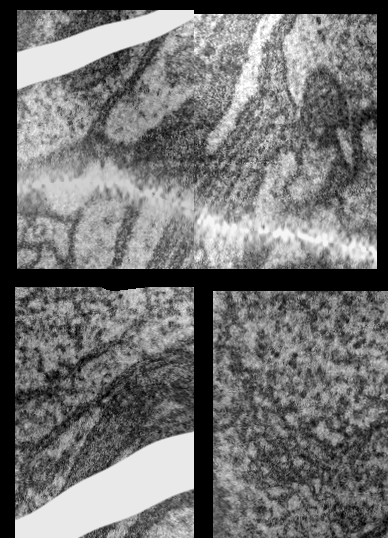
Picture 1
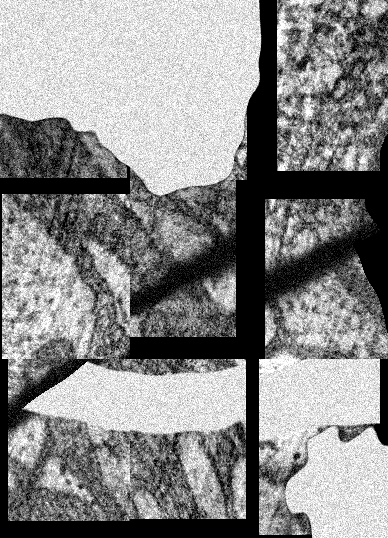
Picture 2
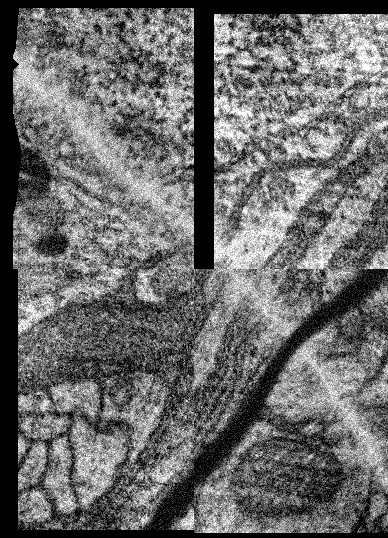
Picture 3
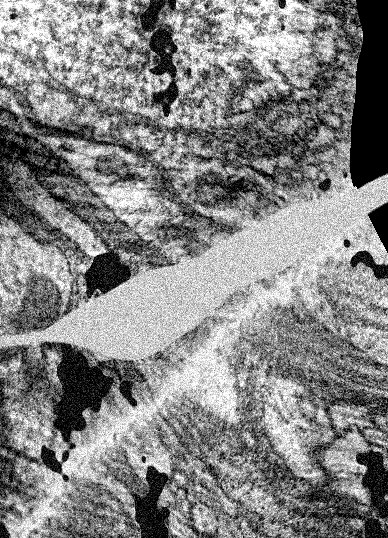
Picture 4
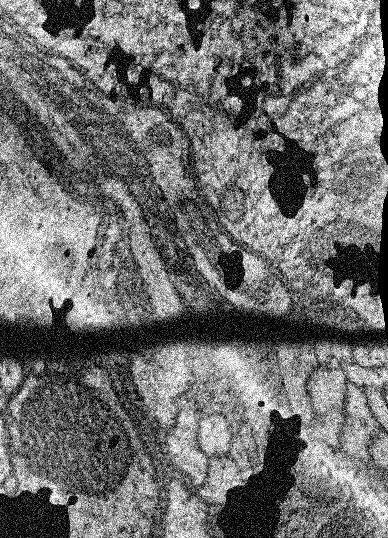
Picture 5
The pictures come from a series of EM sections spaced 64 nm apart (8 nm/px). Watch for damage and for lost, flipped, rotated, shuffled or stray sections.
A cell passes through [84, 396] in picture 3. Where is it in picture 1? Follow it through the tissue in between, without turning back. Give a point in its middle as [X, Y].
[43, 229]

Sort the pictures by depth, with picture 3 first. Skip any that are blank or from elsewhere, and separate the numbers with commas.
3, 4, 5, 1, 2

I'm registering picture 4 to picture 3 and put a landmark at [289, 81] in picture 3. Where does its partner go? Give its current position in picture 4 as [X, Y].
[84, 48]

